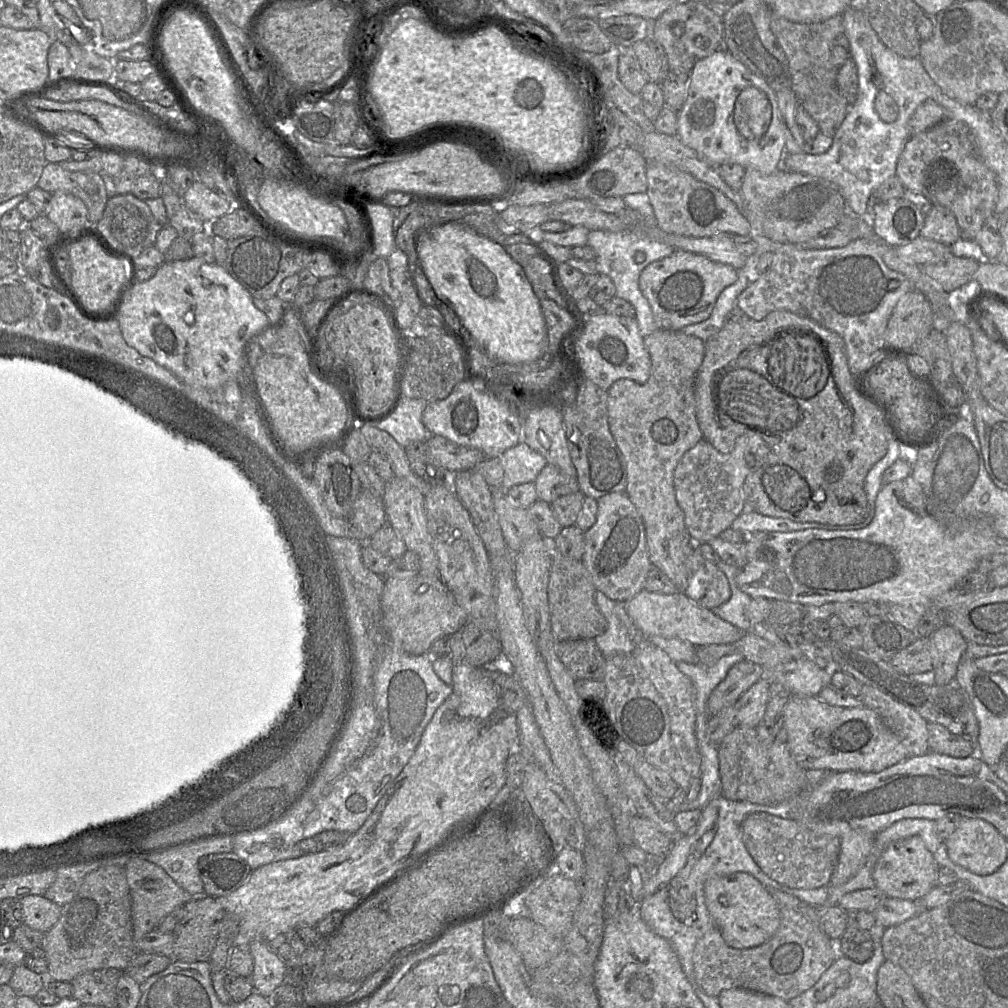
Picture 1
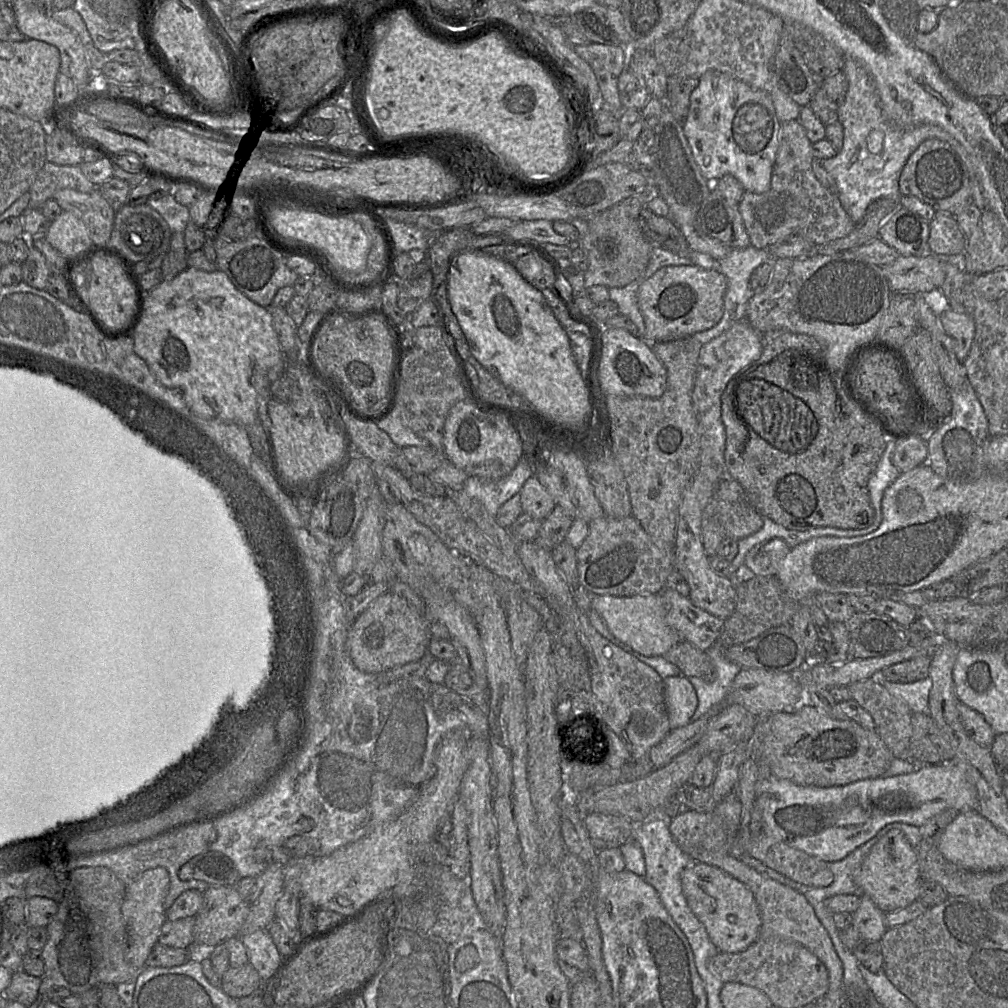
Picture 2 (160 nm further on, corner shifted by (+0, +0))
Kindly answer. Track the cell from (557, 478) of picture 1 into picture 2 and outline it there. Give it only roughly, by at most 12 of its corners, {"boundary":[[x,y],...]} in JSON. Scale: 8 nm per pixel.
{"boundary":[[534,475],[519,495],[523,513],[540,521],[556,507]]}

